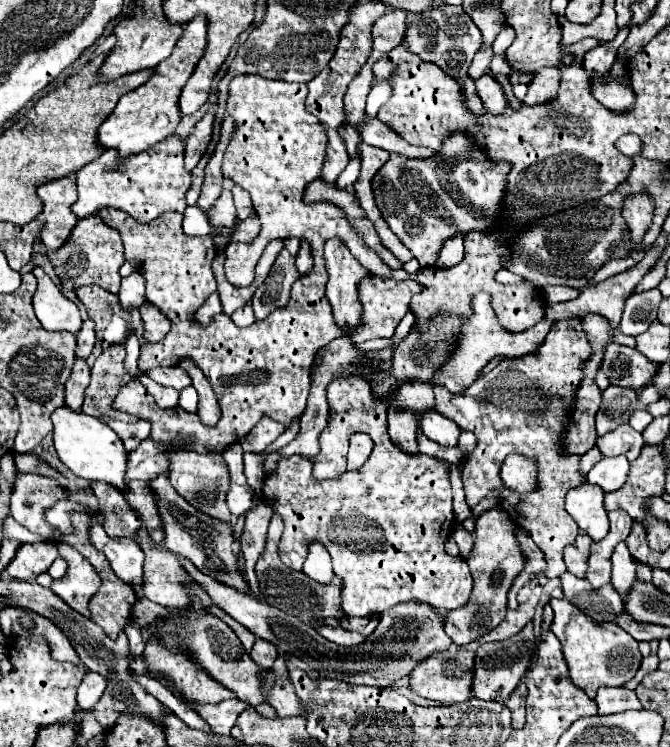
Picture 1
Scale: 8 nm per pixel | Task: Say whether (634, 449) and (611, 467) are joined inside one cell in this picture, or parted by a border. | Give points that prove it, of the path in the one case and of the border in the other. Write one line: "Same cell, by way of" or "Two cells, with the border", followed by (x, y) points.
Two cells, with the border (603, 457), (623, 456), (626, 457), (631, 463)

